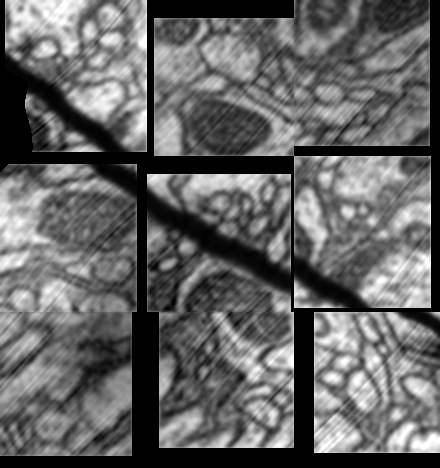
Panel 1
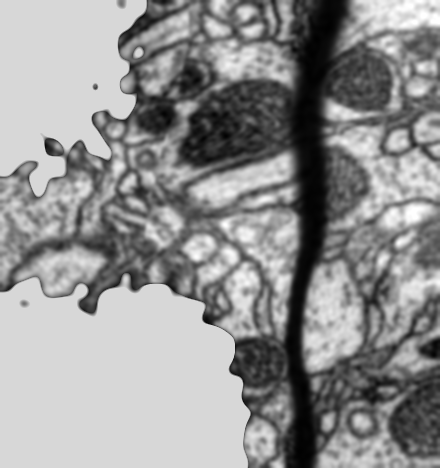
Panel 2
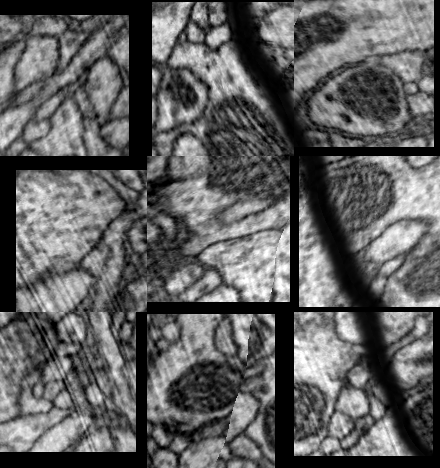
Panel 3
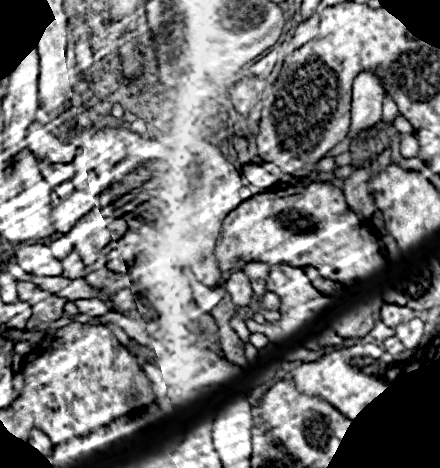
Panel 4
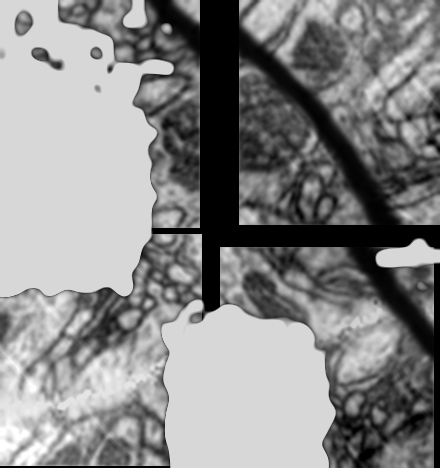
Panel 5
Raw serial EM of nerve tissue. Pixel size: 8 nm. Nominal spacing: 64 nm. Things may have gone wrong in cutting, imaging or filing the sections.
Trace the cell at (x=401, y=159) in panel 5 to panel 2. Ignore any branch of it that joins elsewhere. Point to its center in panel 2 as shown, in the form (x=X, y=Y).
(x=420, y=87)

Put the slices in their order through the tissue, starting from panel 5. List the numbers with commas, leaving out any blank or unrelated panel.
5, 1, 4, 3, 2

